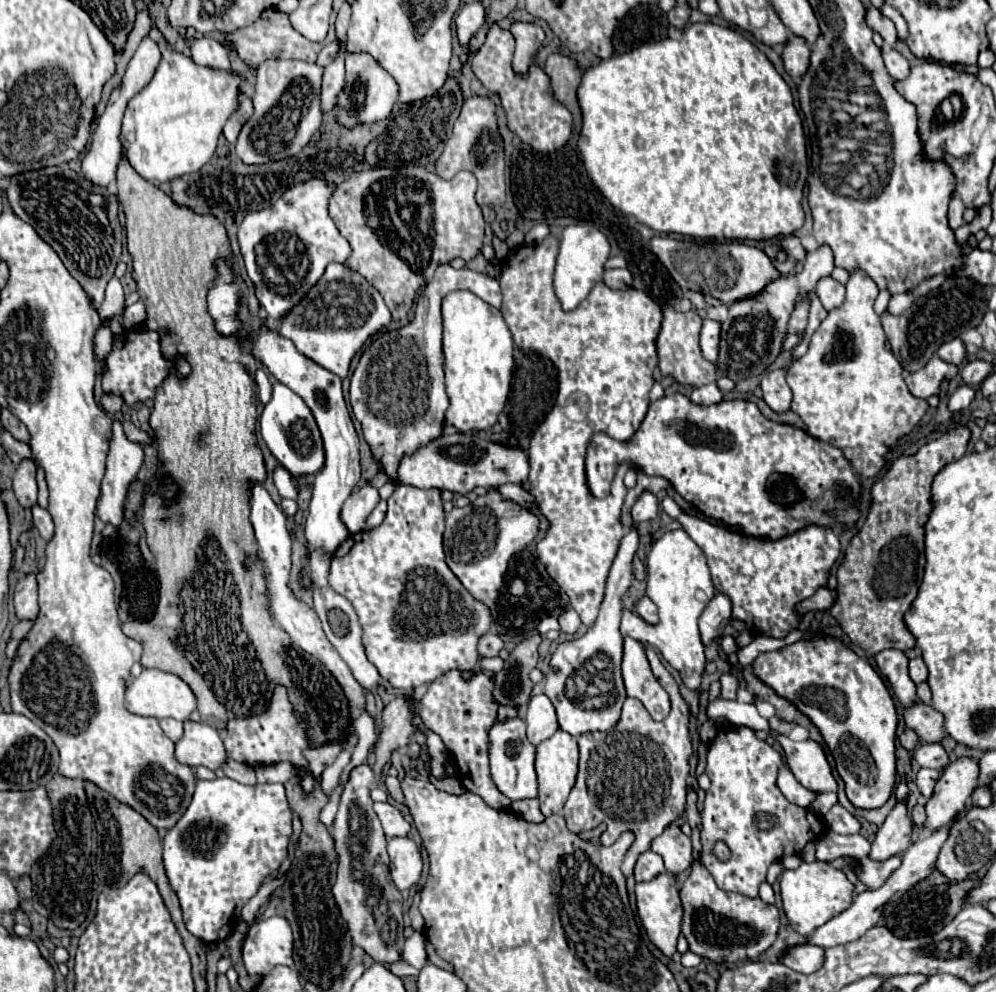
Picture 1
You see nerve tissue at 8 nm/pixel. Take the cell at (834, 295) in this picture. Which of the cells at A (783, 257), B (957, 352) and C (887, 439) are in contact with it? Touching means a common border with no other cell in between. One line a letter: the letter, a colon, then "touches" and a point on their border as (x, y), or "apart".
A: apart
B: apart
C: touches (842, 302)

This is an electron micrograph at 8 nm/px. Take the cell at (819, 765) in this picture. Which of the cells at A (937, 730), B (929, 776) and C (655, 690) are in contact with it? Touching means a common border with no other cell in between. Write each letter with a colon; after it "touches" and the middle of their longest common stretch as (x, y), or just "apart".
A: apart
B: apart
C: apart

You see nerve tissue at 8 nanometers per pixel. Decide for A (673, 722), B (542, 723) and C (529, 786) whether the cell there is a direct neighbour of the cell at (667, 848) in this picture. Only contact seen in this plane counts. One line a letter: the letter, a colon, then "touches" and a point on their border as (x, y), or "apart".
A: touches (661, 833)
B: apart
C: apart

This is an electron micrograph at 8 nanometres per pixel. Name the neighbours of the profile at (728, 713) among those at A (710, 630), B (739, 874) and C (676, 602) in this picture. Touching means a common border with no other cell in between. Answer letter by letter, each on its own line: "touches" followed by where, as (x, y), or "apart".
A: apart
B: touches (743, 725)
C: apart

